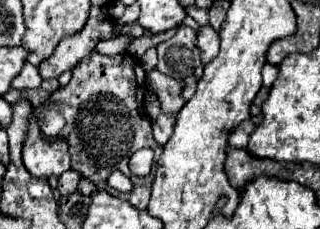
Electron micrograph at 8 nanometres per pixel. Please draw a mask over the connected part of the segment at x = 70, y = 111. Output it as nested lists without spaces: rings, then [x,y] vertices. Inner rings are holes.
[[[95,49],[93,53],[89,53],[89,57],[81,59],[75,65],[73,73],[75,75],[67,87],[53,93],[49,103],[35,109],[43,135],[47,135],[49,139],[55,139],[61,135],[69,139],[73,169],[79,171],[81,177],[91,179],[99,191],[107,191],[119,199],[125,199],[137,209],[147,209],[147,203],[151,199],[155,169],[151,169],[147,177],[133,179],[131,193],[119,193],[117,189],[107,185],[107,175],[113,169],[119,169],[125,175],[131,175],[127,161],[135,151],[143,147],[151,147],[155,151],[153,167],[157,167],[157,159],[161,155],[161,147],[153,139],[151,121],[147,119],[145,107],[143,107],[145,93],[147,93],[145,69],[131,53],[101,55]]]

